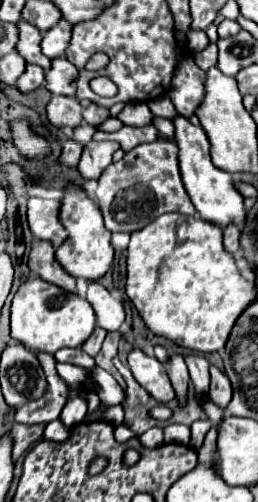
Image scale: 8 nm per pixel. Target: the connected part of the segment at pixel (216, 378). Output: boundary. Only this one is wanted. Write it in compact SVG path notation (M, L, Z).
M210 367L212 383L210 383L210 401L216 403L220 409L226 409L226 405L232 399L232 387L226 375L218 367Z

